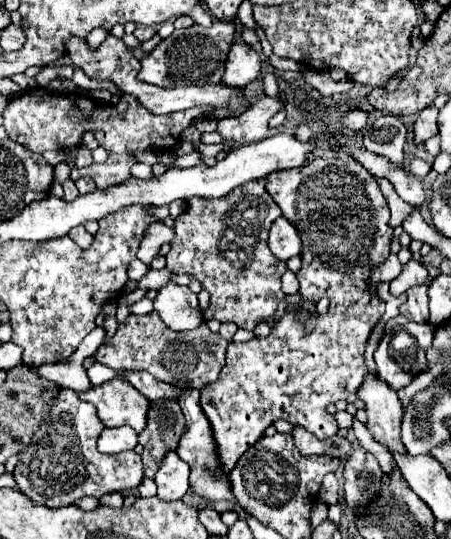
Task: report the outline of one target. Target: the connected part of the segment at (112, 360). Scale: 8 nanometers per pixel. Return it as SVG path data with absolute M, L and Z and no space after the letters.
M153 310L143 316L131 314L125 322L119 324L115 336L105 342L95 354L95 362L101 362L113 370L125 372L149 372L157 380L183 386L183 388L203 388L219 376L225 364L227 340L217 332L211 332L203 322L199 328L189 332L175 332L163 324L159 314Z

